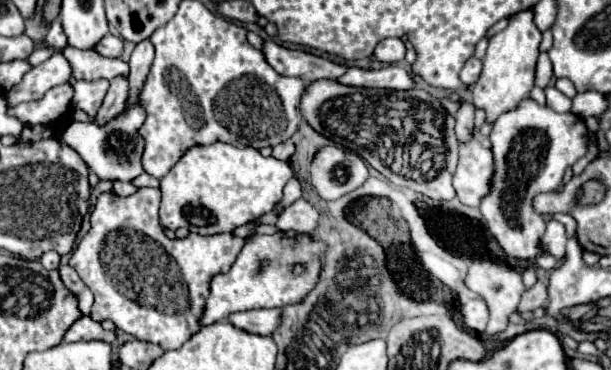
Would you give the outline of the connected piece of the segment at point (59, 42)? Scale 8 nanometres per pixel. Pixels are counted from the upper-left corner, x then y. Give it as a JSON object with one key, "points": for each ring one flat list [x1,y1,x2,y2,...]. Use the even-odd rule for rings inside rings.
{"points":[[59,18,51,22,51,28,45,36,45,42,43,42,43,48,49,48,53,52,61,52,67,48,67,36,63,34,63,28,61,28,61,22]]}

